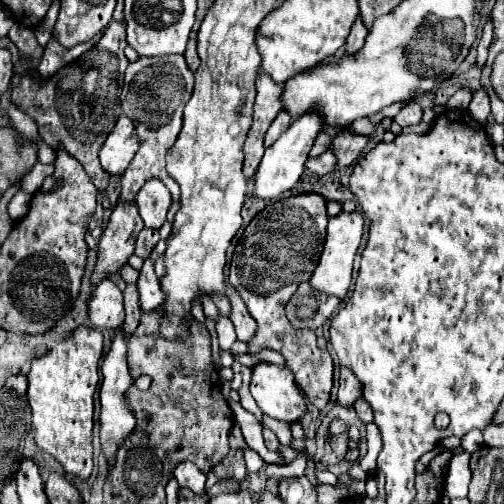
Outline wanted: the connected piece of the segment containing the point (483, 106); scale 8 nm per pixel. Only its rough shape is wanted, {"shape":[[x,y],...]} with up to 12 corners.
{"shape":[[484,88],[474,92],[468,112],[486,124],[491,109]]}

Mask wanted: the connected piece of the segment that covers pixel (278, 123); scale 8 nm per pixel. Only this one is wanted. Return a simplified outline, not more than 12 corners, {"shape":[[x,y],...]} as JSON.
{"shape":[[282,110],[266,132],[266,148],[288,128],[290,114]]}

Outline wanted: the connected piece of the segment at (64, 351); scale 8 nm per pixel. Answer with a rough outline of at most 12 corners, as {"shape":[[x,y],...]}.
{"shape":[[80,326],[28,372],[36,446],[92,472],[102,334]]}

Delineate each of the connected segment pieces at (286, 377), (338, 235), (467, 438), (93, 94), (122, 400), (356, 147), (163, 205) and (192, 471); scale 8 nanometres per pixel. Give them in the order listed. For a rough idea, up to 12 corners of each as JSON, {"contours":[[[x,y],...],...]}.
{"contours":[[[260,362],[250,392],[260,410],[282,422],[306,414],[294,374]],[[340,212],[310,284],[344,298],[364,218]],[[473,429],[462,437],[464,452],[473,453],[484,445],[482,430]],[[126,24],[14,106],[52,150],[76,156],[100,194],[98,152],[120,116]],[[126,336],[104,356],[100,444],[108,466],[136,428],[126,390]],[[346,130],[332,140],[336,170],[352,166],[366,148],[366,136]],[[152,178],[136,196],[144,226],[160,228],[172,204],[162,180]],[[178,464],[174,478],[182,488],[204,494],[206,474],[196,464]]]}

